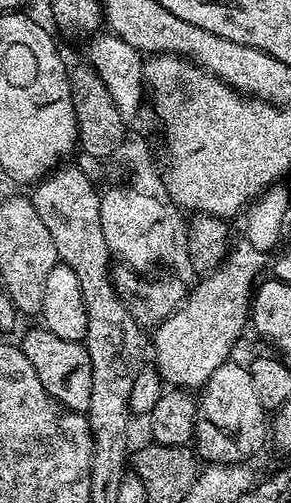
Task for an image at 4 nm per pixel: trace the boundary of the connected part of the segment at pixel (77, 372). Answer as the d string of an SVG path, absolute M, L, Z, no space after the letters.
M44 327L30 329L20 340L23 355L32 363L40 383L44 383L46 394L53 397L59 405L69 412L85 414L88 399L92 399L92 359L88 359L88 351L81 341L60 339L60 335L52 335Z

